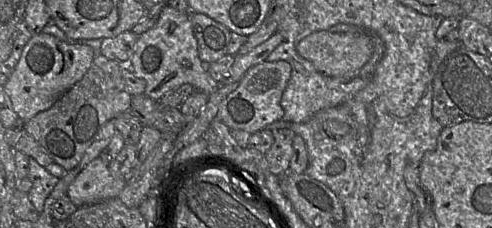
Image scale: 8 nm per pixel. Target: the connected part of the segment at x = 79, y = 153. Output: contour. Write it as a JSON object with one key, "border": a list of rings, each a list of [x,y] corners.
{"border":[[[101,54],[95,56],[82,79],[66,91],[52,107],[23,123],[24,131],[66,172],[79,165],[105,123],[129,111],[132,96],[125,89],[121,69],[119,62]]]}

